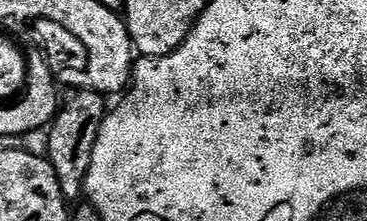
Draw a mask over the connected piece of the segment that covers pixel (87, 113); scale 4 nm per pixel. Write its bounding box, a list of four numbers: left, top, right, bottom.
[45,89,108,203]

